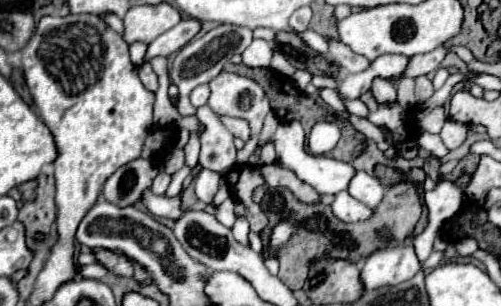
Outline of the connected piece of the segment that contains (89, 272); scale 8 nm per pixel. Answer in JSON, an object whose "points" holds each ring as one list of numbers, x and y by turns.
{"points":[[98,264,83,265,81,270,76,268,76,274,79,277,94,278,99,280,99,275,107,273,107,270]]}

